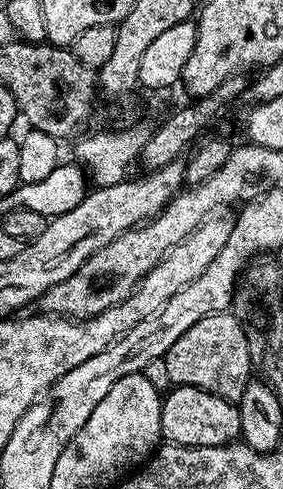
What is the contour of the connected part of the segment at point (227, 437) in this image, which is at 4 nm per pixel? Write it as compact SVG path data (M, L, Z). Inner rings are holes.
M172 386L162 399L161 428L168 443L177 446L226 446L240 437L241 416L234 402L192 386Z

